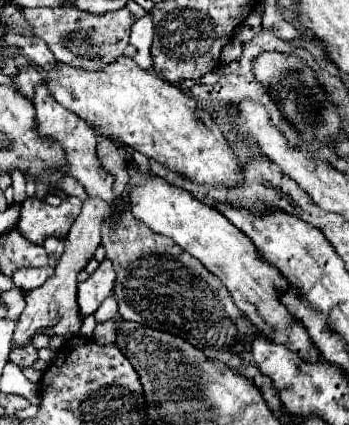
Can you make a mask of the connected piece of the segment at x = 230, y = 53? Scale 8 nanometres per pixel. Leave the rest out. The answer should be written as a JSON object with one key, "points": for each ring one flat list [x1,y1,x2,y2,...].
{"points":[[232,40,227,44,221,52,220,61,229,64,233,61,238,61,242,54,242,43]]}

